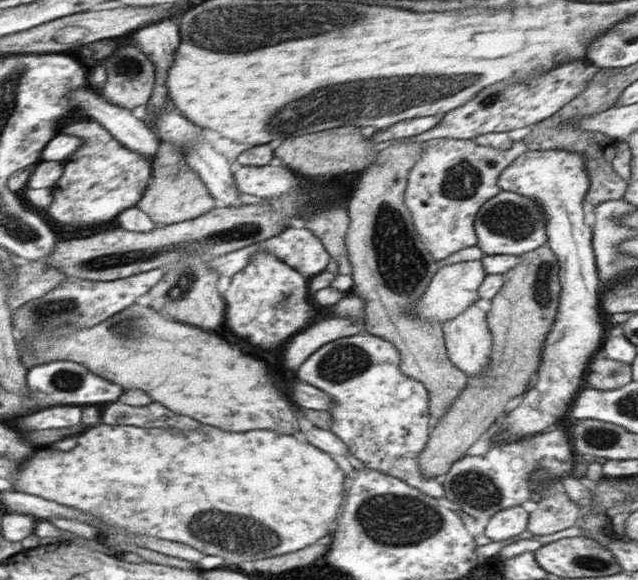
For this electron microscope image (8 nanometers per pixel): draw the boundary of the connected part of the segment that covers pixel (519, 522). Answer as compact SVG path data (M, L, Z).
M514 507L497 512L490 518L486 530L482 533L491 538L493 542L501 540L514 540L522 535L527 535L527 523L530 513L522 507Z

